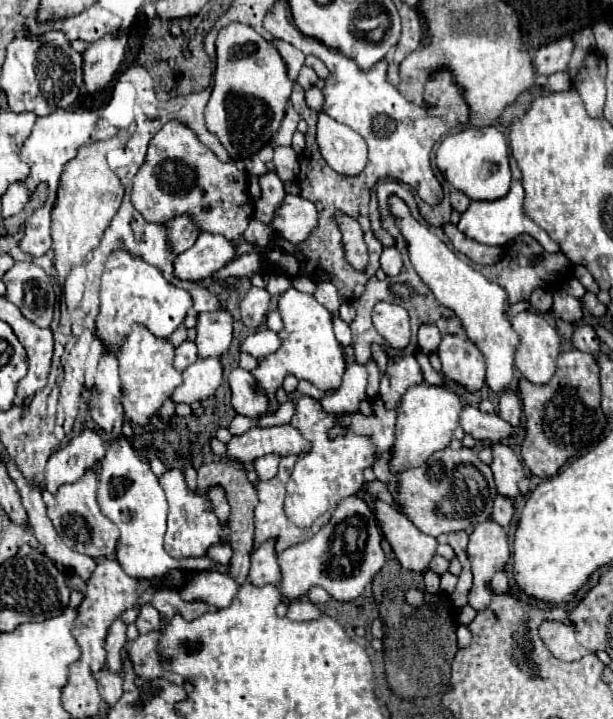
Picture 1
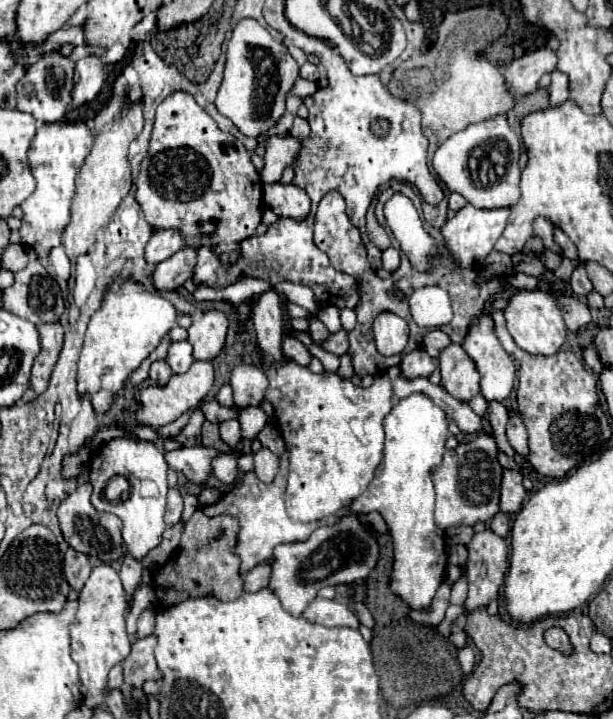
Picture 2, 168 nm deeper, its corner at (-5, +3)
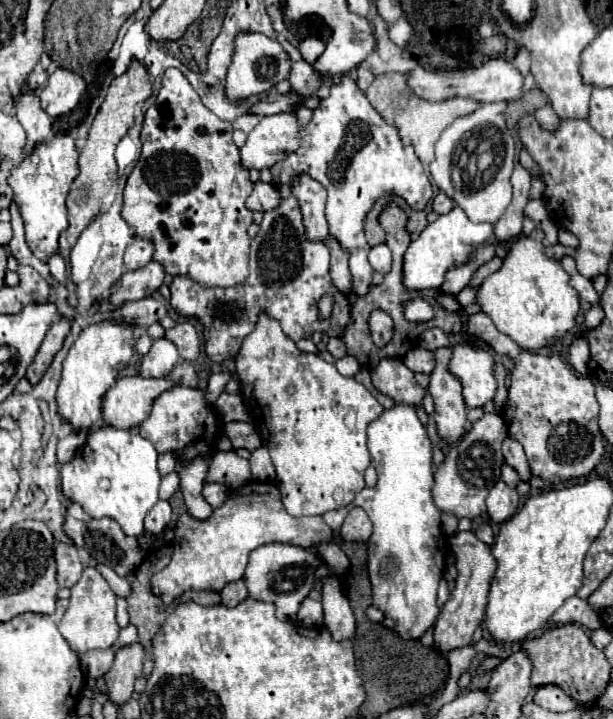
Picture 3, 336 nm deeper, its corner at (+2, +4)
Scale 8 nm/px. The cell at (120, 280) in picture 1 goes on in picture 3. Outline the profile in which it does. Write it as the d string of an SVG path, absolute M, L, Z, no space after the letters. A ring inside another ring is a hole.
M102 322L84 328L68 350L62 378L56 392L58 414L74 432L88 432L102 418L102 396L114 386L118 372L130 362L134 354L134 330L124 322Z

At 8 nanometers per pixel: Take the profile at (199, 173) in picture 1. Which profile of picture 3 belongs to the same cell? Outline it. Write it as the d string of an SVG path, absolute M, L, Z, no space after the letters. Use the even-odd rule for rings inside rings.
M168 68L162 78L162 88L156 102L144 114L142 154L128 176L124 188L122 218L134 228L138 238L150 240L156 254L154 262L164 266L170 276L190 276L204 286L236 286L248 276L248 246L246 234L252 224L252 212L246 208L246 198L252 192L248 170L240 166L240 152L232 142L232 124L212 114L178 68Z

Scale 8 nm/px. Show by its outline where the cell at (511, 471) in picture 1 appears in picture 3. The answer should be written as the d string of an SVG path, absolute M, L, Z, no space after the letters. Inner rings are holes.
M502 480L490 490L488 498L486 498L486 508L488 508L488 516L492 522L506 522L518 508L520 496L514 488L508 488Z

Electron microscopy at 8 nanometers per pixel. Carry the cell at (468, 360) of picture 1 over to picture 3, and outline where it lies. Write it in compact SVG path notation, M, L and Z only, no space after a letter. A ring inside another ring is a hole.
M452 348L436 350L436 368L430 374L430 394L434 398L434 422L444 442L458 442L464 434L466 404L462 400L462 384L448 372Z

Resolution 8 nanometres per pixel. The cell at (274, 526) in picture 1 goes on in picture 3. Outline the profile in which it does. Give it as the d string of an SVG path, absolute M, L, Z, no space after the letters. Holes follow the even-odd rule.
M252 482L240 490L234 490L228 500L214 510L214 514L208 520L194 520L192 516L184 514L178 518L176 522L176 538L174 538L174 556L170 560L170 564L160 570L158 574L154 574L150 578L150 590L152 594L160 596L162 604L168 606L174 598L178 598L180 594L188 592L188 590L214 590L220 592L228 582L236 582L242 578L244 568L248 564L248 554L252 550L256 550L258 546L264 544L292 544L292 546L318 546L318 544L326 544L332 540L332 530L324 524L324 520L320 516L308 516L308 518L294 518L290 516L282 502L280 502L280 492L276 486L270 484L262 484L262 482Z

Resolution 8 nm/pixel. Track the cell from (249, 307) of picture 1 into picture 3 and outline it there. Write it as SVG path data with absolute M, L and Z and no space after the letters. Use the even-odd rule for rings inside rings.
M260 314L254 332L244 338L236 356L236 374L242 384L242 398L252 412L252 422L272 456L276 484L288 514L314 516L348 506L364 488L364 470L370 466L366 428L382 414L382 404L356 378L342 376L334 364L322 360L318 354L302 352L282 332L280 322L266 314Z

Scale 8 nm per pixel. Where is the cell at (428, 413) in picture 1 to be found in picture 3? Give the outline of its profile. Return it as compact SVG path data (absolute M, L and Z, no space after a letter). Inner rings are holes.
M396 404L390 410L384 410L378 420L368 426L368 448L372 454L372 466L378 472L378 484L374 488L364 488L350 506L332 510L324 514L324 522L338 532L348 508L360 506L368 512L374 532L368 540L368 560L366 570L372 582L372 604L382 610L388 618L394 620L394 630L408 640L418 640L430 626L434 626L440 608L436 604L438 582L444 570L446 540L440 530L440 510L432 502L432 444L426 434L426 426L418 420L416 408L406 404Z

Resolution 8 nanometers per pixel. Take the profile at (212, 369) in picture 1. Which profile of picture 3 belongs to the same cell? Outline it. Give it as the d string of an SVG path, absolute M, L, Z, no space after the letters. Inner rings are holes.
M180 360L176 364L176 368L172 370L172 374L166 376L166 378L162 378L162 380L156 380L156 378L140 378L140 376L118 378L116 384L102 398L102 420L104 420L104 424L116 426L120 430L130 430L130 428L138 426L140 422L144 422L148 418L150 408L152 408L152 402L160 396L160 392L164 392L164 390L168 390L168 388L172 388L176 384L184 384L184 386L196 386L198 384L196 372L190 366L190 362Z

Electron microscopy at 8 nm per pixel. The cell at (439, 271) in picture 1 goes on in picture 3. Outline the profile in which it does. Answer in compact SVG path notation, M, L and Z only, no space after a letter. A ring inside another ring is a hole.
M472 344L454 346L448 370L454 378L460 380L464 402L468 408L484 406L494 398L494 356L488 348Z

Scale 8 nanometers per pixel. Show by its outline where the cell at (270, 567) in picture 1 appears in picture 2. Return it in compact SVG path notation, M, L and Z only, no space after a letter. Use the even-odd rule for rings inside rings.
M259 563L245 575L245 591L259 591L267 587L271 579L271 563Z

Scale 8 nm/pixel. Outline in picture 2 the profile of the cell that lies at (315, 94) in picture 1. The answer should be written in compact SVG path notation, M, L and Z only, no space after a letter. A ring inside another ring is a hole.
M297 79L295 85L293 85L293 89L291 89L291 93L295 93L301 99L313 95L315 91L317 91L317 83L315 81L307 81L307 79Z

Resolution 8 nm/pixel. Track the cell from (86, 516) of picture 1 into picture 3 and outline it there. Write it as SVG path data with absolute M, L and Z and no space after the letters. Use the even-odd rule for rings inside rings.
M78 504L68 506L64 532L74 540L78 548L84 548L96 562L108 564L118 576L128 576L136 566L140 566L140 562L146 556L146 550L138 546L138 538L126 536L118 522L114 522L112 518L90 518Z

